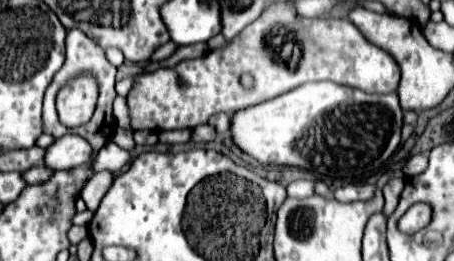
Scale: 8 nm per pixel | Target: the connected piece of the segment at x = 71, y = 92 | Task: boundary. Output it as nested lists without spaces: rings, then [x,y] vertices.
[[[81,75],[65,85],[57,95],[59,119],[67,127],[83,125],[91,119],[97,103],[97,83],[89,75]]]

